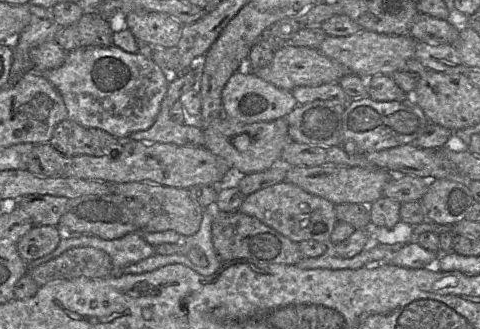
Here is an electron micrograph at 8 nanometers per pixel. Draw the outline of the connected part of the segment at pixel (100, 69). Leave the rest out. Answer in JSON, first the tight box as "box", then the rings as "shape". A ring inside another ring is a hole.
{"box":[40,45,170,141],"shape":[[[112,45],[88,46],[67,52],[64,64],[56,69],[40,72],[61,94],[68,111],[68,119],[84,127],[102,129],[120,141],[130,134],[148,130],[156,121],[161,103],[167,93],[170,75],[151,58],[151,46],[132,54]]]}

